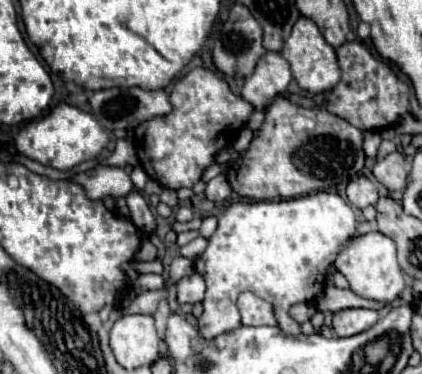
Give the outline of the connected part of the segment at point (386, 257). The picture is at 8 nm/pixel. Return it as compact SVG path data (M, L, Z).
M379 231L363 233L363 235L357 235L357 237L345 241L341 245L333 265L339 273L345 275L351 291L357 293L359 297L381 301L381 303L391 303L405 289L405 277L403 277L403 271L399 269L399 263L397 263L395 241L391 241L387 235L383 235Z

